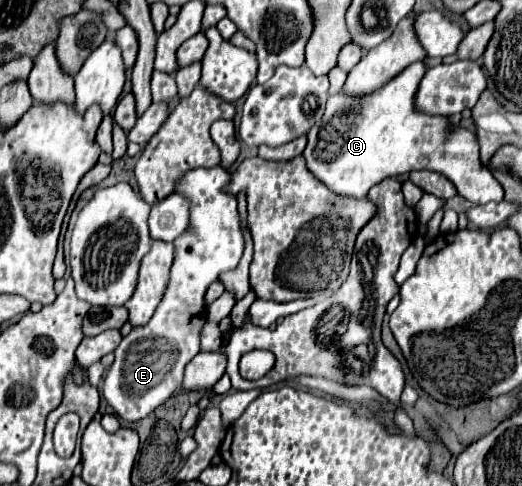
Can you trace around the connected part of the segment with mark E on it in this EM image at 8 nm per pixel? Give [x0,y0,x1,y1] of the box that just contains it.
[103,165,245,421]

